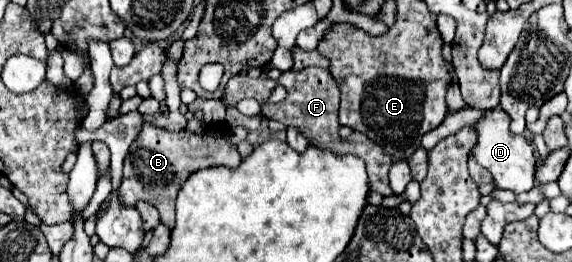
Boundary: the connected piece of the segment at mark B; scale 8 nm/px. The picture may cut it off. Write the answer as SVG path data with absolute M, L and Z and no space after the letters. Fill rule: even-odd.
M145 123L137 139L133 141L123 167L123 181L119 187L119 201L123 207L133 207L137 201L155 205L161 213L161 223L169 229L175 225L175 197L179 187L187 181L193 171L207 167L229 167L235 169L241 163L241 155L229 143L227 131L217 129L217 137L211 133L193 135L191 131L167 131L151 123Z

